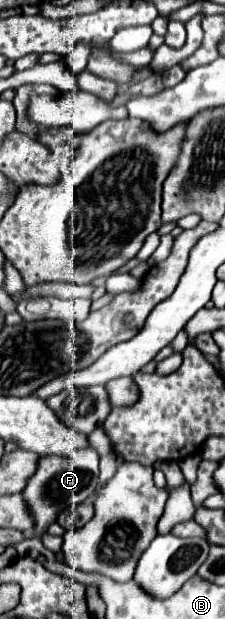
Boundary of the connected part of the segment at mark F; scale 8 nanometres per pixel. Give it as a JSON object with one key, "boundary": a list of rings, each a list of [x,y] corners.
{"boundary":[[[90,448],[84,452],[70,456],[44,456],[38,464],[36,474],[28,480],[24,488],[24,500],[30,506],[30,512],[36,516],[36,528],[34,534],[42,536],[44,530],[56,520],[56,516],[72,506],[72,504],[82,504],[86,498],[94,494],[94,488],[98,486],[98,454]]]}

